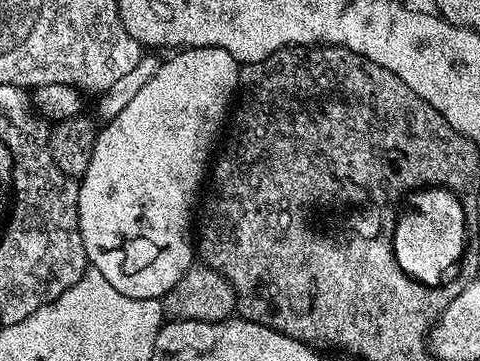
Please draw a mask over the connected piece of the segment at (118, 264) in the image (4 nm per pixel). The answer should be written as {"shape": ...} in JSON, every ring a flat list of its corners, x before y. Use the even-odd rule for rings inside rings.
{"shape":[[187,47,170,55,173,56,162,62,159,73,155,73,155,77,151,77,151,81,147,81,147,85,143,85,139,93,131,97,131,101,127,101,126,107,114,119,108,120,98,130,95,153,91,153,91,165,87,165,87,173,79,179,79,233,83,237,86,260,93,269,103,273,103,277,107,277,107,281,111,281,111,285,115,285,119,293,136,299,161,299,172,289,175,281,179,281,179,277,183,277,183,273,187,273,187,269,194,266,195,239,192,234,189,236,189,226,192,223,194,226,195,223,193,202,197,199,197,190,200,189,201,182,202,187,206,182,207,172,211,167,211,156,214,154,213,142,216,141,221,126,224,123,226,126,227,116,230,114,231,104,239,87,239,64,235,57,231,57,231,53,227,53,227,49]]}

